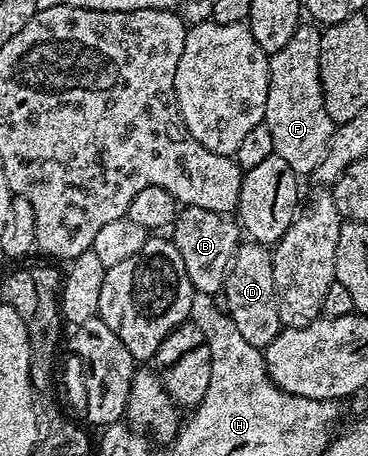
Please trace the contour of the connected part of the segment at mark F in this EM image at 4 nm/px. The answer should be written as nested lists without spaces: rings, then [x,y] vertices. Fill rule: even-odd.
[[[313,24],[298,26],[295,36],[269,60],[269,87],[263,125],[271,128],[273,152],[278,154],[299,176],[309,176],[327,152],[335,124],[327,116],[319,76],[321,30]]]

